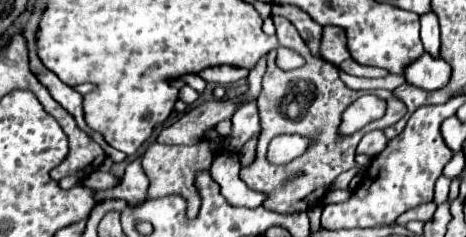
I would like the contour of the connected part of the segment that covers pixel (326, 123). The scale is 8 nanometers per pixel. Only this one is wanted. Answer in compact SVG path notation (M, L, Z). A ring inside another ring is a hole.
M273 16L273 22L275 22L275 28L277 28L279 44L297 50L297 54L301 54L305 58L305 64L297 70L285 72L275 64L275 52L269 52L267 72L263 76L262 90L256 100L261 125L261 136L259 136L259 144L257 144L257 158L249 168L241 170L241 180L251 190L259 190L259 192L265 192L269 196L269 200L263 204L265 208L275 210L275 212L303 212L303 210L309 210L315 202L319 202L319 198L323 198L327 194L331 182L341 172L347 172L355 166L353 156L355 156L355 146L361 140L361 136L371 132L371 130L379 130L379 128L387 128L387 126L395 124L401 116L405 116L407 108L393 92L375 90L375 94L387 102L387 114L381 120L375 120L375 122L367 124L357 134L347 136L347 138L339 138L337 128L339 128L339 122L341 122L341 114L345 112L345 108L351 102L355 102L361 96L361 92L353 92L341 82L337 66L313 56L309 52L307 44L303 42L303 38L299 36L297 28L287 18ZM282 100L285 104L289 102L289 110L283 106L283 112L280 111ZM285 124L287 124L287 130L285 130ZM285 132L301 134L301 136L309 138L311 144L309 144L309 148L305 150L303 156L299 156L290 163L279 166L270 164L269 166L267 146L269 146L273 136L285 134ZM297 170L303 170L305 176L295 180L295 182L283 184L283 180L289 174L295 174Z

